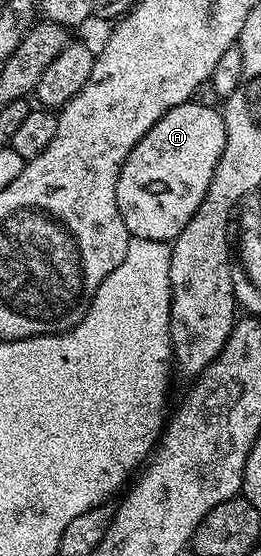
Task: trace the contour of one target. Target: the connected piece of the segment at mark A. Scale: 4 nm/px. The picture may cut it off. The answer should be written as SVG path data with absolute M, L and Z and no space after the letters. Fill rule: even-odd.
M192 102L176 105L144 133L116 181L116 205L133 238L170 243L181 233L208 193L225 140L221 110Z

